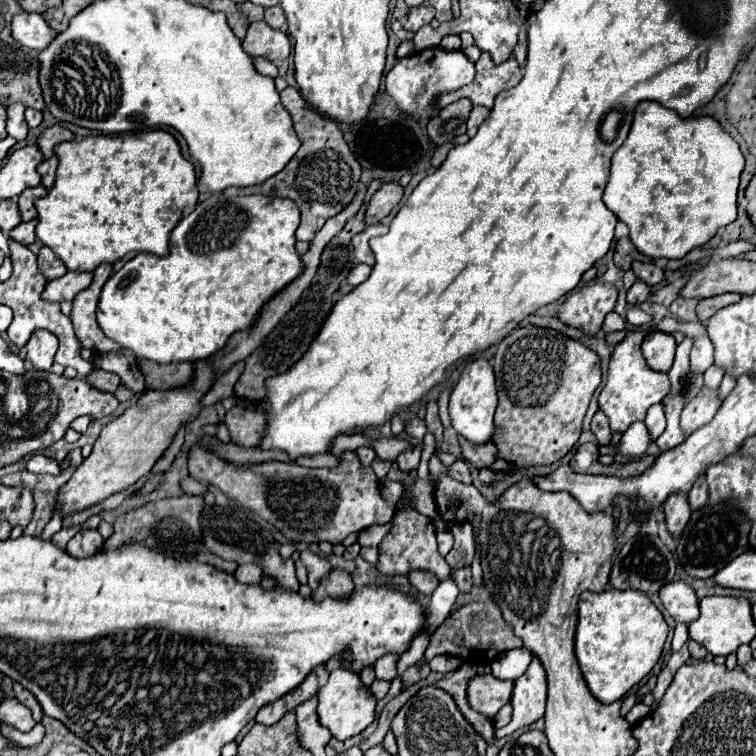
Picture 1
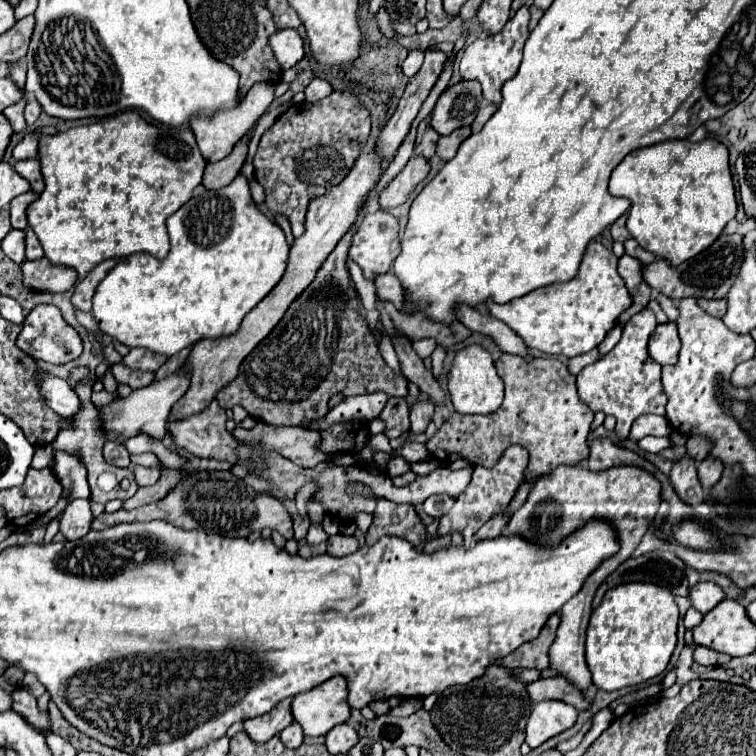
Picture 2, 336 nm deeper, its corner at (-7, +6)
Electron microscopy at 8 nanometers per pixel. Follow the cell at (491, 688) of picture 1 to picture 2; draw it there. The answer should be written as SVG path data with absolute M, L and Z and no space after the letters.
M549 677L549 679L539 679L535 683L529 683L527 693L533 703L545 699L557 699L573 705L577 711L587 711L591 707L591 699L587 699L583 691L575 689L571 681L565 681L565 677Z

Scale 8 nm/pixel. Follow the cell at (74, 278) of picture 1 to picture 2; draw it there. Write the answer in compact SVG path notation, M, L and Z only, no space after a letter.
M41 257L37 261L25 261L21 265L21 271L23 271L23 285L35 291L67 293L77 283L75 269L55 267L47 261L47 257Z

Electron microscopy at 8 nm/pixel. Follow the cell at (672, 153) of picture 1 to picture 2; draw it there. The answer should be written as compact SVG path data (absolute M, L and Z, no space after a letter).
M677 139L677 141L663 141L647 149L637 149L635 153L629 153L613 169L609 191L617 197L631 199L627 229L633 235L633 239L643 249L655 253L673 267L685 263L687 259L707 249L737 213L737 199L729 171L729 151L723 143L715 139L703 139L701 143L689 143Z

